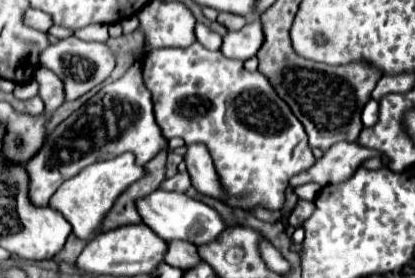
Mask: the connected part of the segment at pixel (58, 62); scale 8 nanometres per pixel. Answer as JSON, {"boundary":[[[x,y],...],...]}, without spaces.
{"boundary":[[[69,36],[65,40],[59,40],[55,44],[51,44],[47,50],[41,52],[41,66],[49,68],[51,72],[55,72],[65,86],[65,100],[75,100],[83,94],[87,94],[91,88],[99,86],[101,82],[105,82],[113,68],[115,68],[117,60],[115,60],[115,52],[101,42],[83,42],[75,36]]]}

